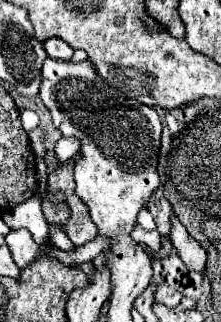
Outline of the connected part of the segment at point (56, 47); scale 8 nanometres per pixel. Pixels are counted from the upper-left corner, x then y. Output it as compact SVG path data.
M47 39L45 43L45 51L47 51L47 55L51 55L53 59L71 59L71 55L73 55L73 47L69 47L63 39Z

